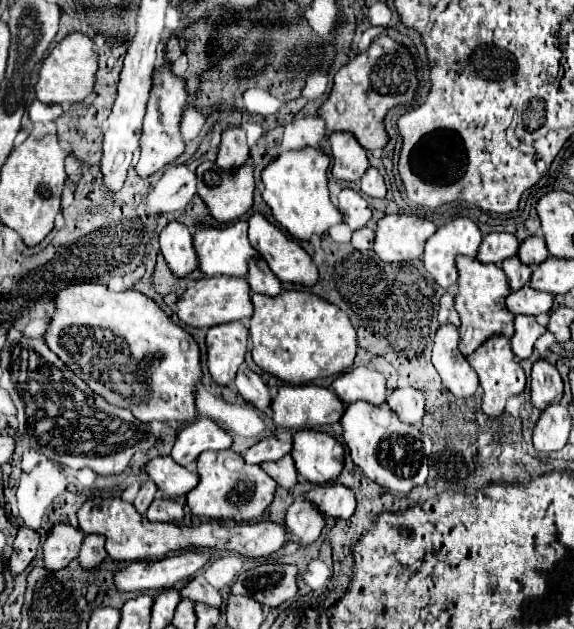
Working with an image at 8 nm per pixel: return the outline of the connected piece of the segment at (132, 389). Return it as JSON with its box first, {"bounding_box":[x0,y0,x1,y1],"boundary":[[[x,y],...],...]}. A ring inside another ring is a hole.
{"bounding_box":[44,282,202,422],"boundary":[[[96,282],[66,286],[54,296],[54,314],[44,340],[96,394],[114,406],[128,408],[140,422],[196,418],[194,388],[202,378],[198,344],[144,294],[110,292]]]}

